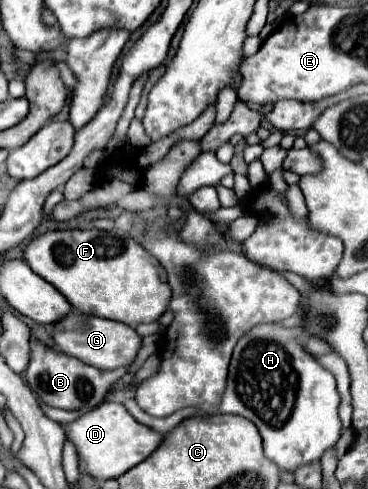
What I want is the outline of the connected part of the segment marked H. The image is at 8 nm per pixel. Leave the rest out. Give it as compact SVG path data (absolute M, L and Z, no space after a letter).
M270 323L256 325L246 333L234 349L228 385L220 401L220 413L234 413L250 419L264 439L266 457L282 471L292 473L302 465L320 461L342 433L336 379L302 349L296 341L298 331L300 329L286 329L280 323Z

